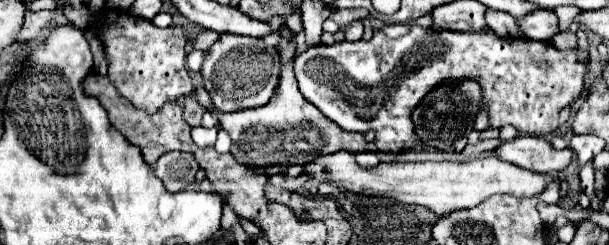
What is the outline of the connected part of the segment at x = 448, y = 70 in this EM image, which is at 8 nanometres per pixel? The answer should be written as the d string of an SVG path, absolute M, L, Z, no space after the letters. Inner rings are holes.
M387 24L379 30L373 32L371 40L357 40L357 42L337 42L333 46L315 46L315 48L309 48L305 52L301 52L297 58L295 58L295 74L297 74L297 82L299 82L299 90L303 92L303 96L315 104L329 120L333 120L335 124L339 124L343 130L349 130L349 132L367 132L367 130L375 130L375 147L381 152L391 152L391 154L399 154L403 150L419 150L421 146L425 146L421 142L421 138L415 134L415 124L411 120L411 114L413 110L419 106L419 100L423 100L429 90L437 88L439 84L457 84L457 82L463 82L463 80L475 80L479 82L483 94L481 94L481 100L477 104L477 108L485 108L487 114L489 114L489 126L491 128L503 128L507 124L515 126L521 134L529 134L529 136L547 136L547 134L553 134L559 124L557 124L557 116L559 116L559 110L563 106L571 106L575 100L579 100L583 96L583 92L587 90L587 74L589 74L589 66L587 66L587 60L581 62L579 60L579 50L577 48L571 48L571 50L557 50L551 42L537 42L537 40L527 40L527 38L511 38L511 36L497 36L491 28L483 28L479 32L453 32L453 30L441 30L441 28L423 28L423 26L409 26L409 24Z

